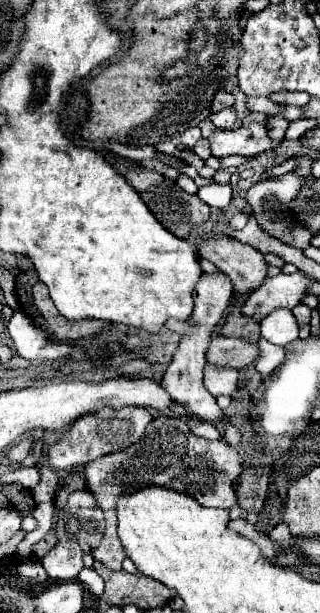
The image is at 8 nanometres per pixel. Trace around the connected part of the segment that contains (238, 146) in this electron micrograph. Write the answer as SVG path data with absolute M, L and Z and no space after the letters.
M252 122L250 126L242 126L238 130L216 130L210 138L210 152L216 158L226 158L232 154L254 156L276 148L276 142L270 140L266 126Z

